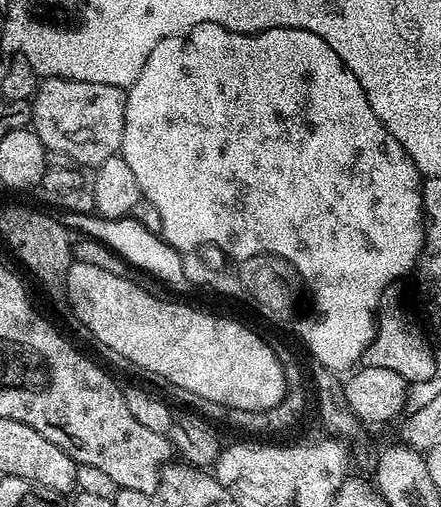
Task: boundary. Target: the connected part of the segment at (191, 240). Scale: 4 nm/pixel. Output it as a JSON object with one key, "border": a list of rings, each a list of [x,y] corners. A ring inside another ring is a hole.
{"border":[[[204,22],[195,28],[186,30],[184,34],[176,34],[170,38],[159,40],[159,44],[155,44],[155,48],[151,48],[151,56],[145,58],[143,64],[143,72],[139,72],[139,76],[133,85],[128,87],[127,97],[125,100],[125,127],[123,128],[123,136],[121,137],[121,149],[119,151],[121,157],[127,160],[127,164],[131,167],[131,172],[135,175],[135,181],[139,183],[141,189],[141,197],[147,199],[156,207],[162,221],[161,238],[169,243],[174,249],[180,246],[194,246],[196,242],[221,242],[221,246],[225,246],[225,250],[230,250],[232,254],[253,254],[257,252],[255,260],[241,256],[237,264],[225,264],[223,268],[217,270],[207,270],[207,288],[210,291],[218,290],[221,294],[230,294],[233,298],[242,298],[245,302],[250,302],[259,313],[265,318],[277,324],[285,324],[297,338],[305,338],[305,342],[309,345],[309,350],[314,355],[316,361],[321,362],[327,368],[344,372],[348,366],[356,367],[361,362],[361,357],[365,349],[371,344],[374,334],[377,333],[377,320],[379,317],[379,307],[381,305],[381,297],[385,295],[385,289],[394,285],[405,273],[412,271],[417,264],[417,258],[421,254],[421,249],[425,243],[425,205],[421,199],[421,184],[423,175],[418,170],[417,165],[407,156],[404,147],[401,146],[397,136],[391,132],[387,132],[387,128],[375,116],[375,112],[371,108],[371,104],[367,100],[367,96],[363,92],[363,88],[359,84],[359,80],[350,72],[348,65],[343,61],[340,54],[335,52],[335,48],[331,44],[327,44],[327,40],[321,40],[313,37],[312,34],[297,33],[297,31],[270,31],[263,30],[260,32],[242,32],[240,30],[229,30],[220,22]]]}

